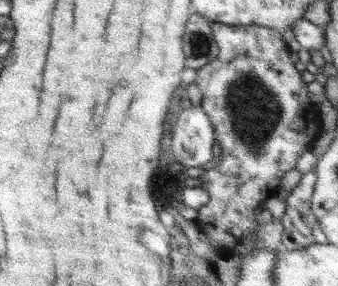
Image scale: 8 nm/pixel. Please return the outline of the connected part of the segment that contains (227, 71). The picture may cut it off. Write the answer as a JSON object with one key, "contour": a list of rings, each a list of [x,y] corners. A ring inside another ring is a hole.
{"contour":[[[214,22],[210,24],[210,28],[219,46],[218,55],[208,64],[196,69],[197,75],[193,83],[202,92],[201,107],[210,117],[217,151],[223,158],[216,167],[196,178],[196,184],[208,192],[209,202],[197,210],[195,225],[207,237],[220,258],[233,252],[244,235],[258,226],[255,216],[260,206],[265,199],[272,199],[276,195],[285,172],[296,168],[296,161],[310,150],[322,125],[318,106],[308,92],[307,84],[300,76],[301,72],[298,72],[290,59],[290,50],[283,40],[282,31],[258,25],[230,26]]]}

